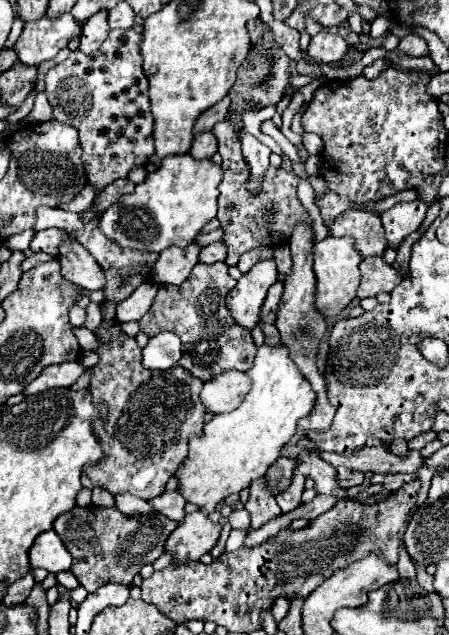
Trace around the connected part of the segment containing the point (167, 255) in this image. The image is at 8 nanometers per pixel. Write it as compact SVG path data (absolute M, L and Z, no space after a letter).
M190 243L190 247L186 247L184 251L180 247L168 247L160 253L160 259L156 261L152 271L152 279L156 283L182 285L192 267L198 263L198 253L200 247L196 243Z

